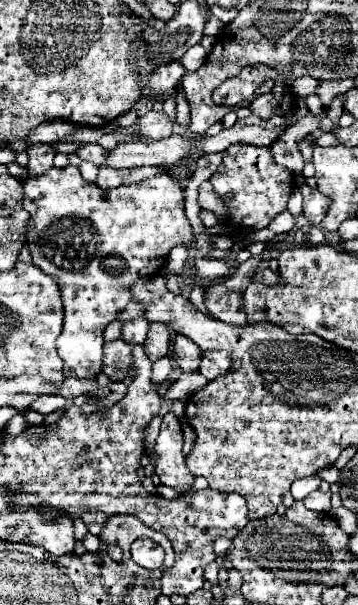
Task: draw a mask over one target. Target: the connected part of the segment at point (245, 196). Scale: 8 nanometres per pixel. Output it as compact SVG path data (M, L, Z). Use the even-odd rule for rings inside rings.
M231 145L223 153L223 163L217 173L211 175L213 189L219 195L229 195L228 227L234 229L255 227L263 229L269 221L287 209L289 193L293 191L293 173L273 161L267 147L253 145Z

